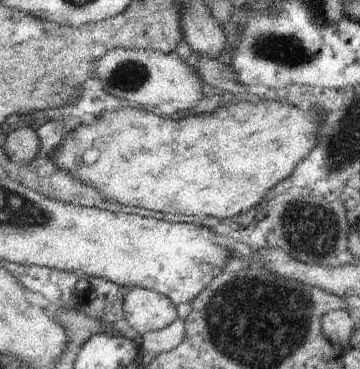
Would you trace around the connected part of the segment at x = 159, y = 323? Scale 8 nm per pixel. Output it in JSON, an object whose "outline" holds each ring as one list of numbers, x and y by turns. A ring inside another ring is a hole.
{"outline":[[132,288,125,300,125,320,136,331,140,338,153,331,162,331,175,324,181,317,179,308,170,297,153,289]]}

